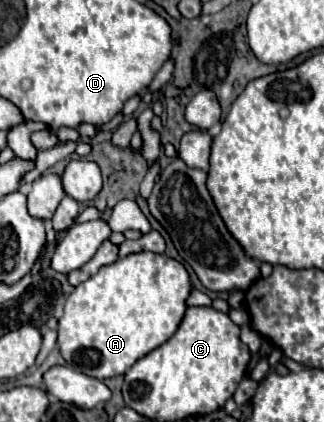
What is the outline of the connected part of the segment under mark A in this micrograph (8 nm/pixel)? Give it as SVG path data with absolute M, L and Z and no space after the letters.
M138 252L102 266L92 278L78 284L66 298L64 314L58 320L58 346L66 364L86 376L106 380L124 374L136 360L164 344L178 328L184 312L186 298L190 294L190 278L186 268L168 258L166 254Z

